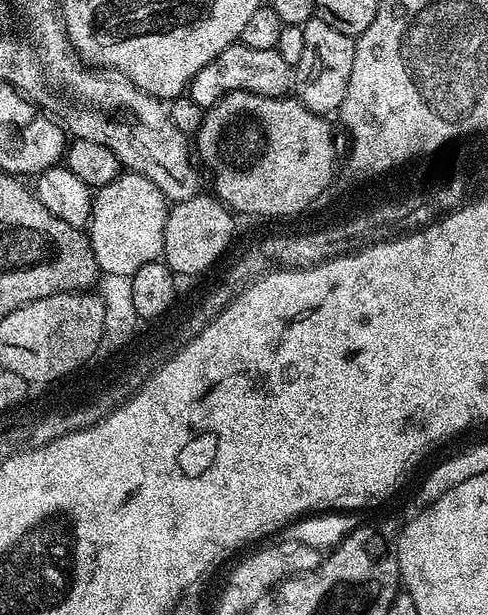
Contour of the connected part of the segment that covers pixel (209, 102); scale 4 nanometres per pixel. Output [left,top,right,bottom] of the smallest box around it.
[188,42,292,110]

